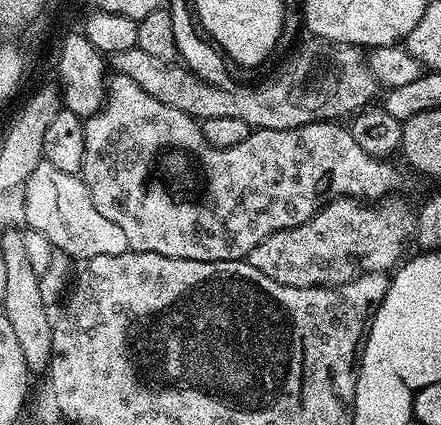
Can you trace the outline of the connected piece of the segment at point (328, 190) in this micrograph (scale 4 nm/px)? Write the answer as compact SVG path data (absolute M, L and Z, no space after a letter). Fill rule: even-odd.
M114 73L109 78L106 90L106 101L100 111L96 111L84 121L84 163L82 164L81 179L92 195L92 203L96 203L96 211L104 215L104 219L112 219L120 231L124 231L130 249L135 253L155 253L168 255L176 259L196 259L197 261L241 261L249 258L252 247L268 235L276 231L284 231L292 227L300 227L300 223L308 223L322 210L327 201L335 201L337 197L352 197L355 201L377 203L383 197L393 194L394 189L401 183L402 177L389 160L368 155L356 139L352 139L349 128L338 121L314 121L299 129L254 129L244 139L244 143L236 143L236 147L212 147L208 139L204 139L201 124L184 111L176 111L176 107L168 107L168 103L160 103L160 99L152 99L144 87L136 87L132 79L123 73Z

